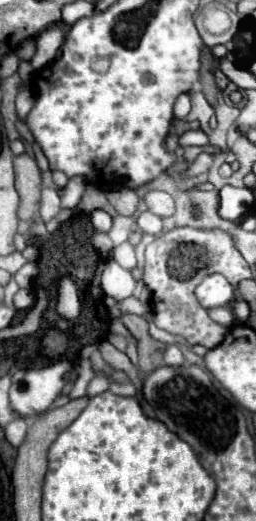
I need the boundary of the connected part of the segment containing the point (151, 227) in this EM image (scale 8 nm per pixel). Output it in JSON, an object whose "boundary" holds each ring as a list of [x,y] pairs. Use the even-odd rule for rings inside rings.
{"boundary":[[[143,212],[143,214],[137,218],[137,226],[139,226],[145,234],[157,236],[157,234],[161,234],[161,230],[163,230],[163,220],[161,220],[159,216],[151,214],[151,212]]]}

